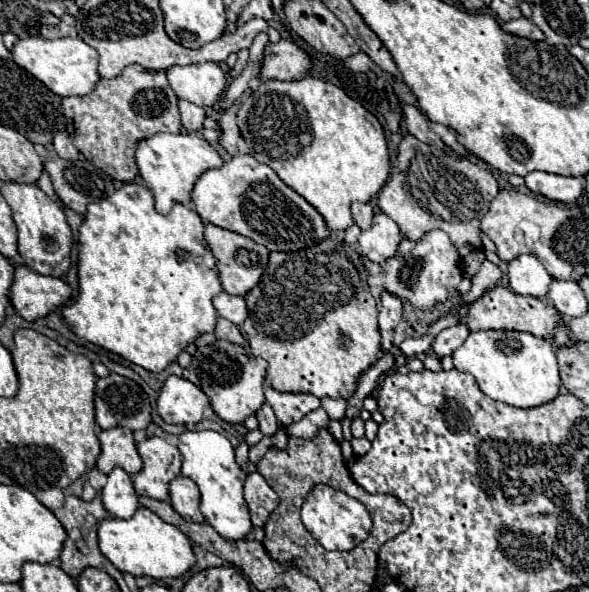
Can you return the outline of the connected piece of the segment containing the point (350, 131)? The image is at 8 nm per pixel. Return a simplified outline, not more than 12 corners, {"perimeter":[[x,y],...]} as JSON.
{"perimeter":[[311,75],[263,81],[251,155],[333,231],[391,171],[379,119]]}

